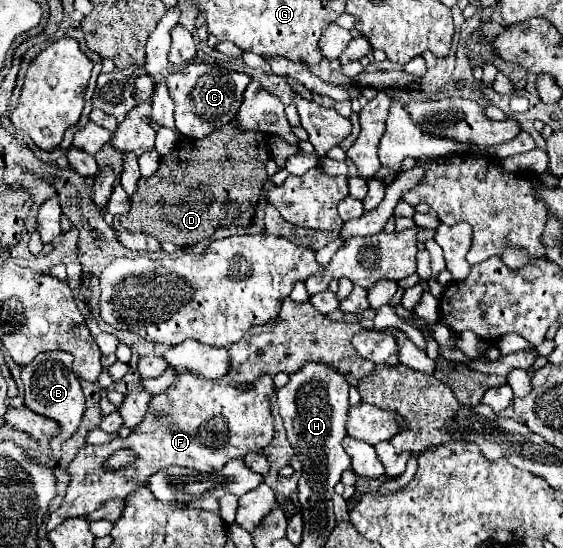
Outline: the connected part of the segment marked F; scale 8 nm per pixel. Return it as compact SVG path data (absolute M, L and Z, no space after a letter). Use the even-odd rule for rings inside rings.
M182 374L178 384L152 398L146 420L126 438L126 448L138 452L138 460L122 472L102 472L102 464L110 458L120 444L113 440L104 446L86 444L78 456L68 464L66 472L70 484L60 508L50 514L46 530L52 532L68 518L82 518L98 510L108 498L124 498L134 488L146 484L146 480L168 466L182 466L198 472L216 472L230 458L246 456L248 452L260 452L270 444L274 436L274 416L270 398L276 392L272 376L264 374L256 382L240 390L228 382L228 378L204 380L194 374Z

